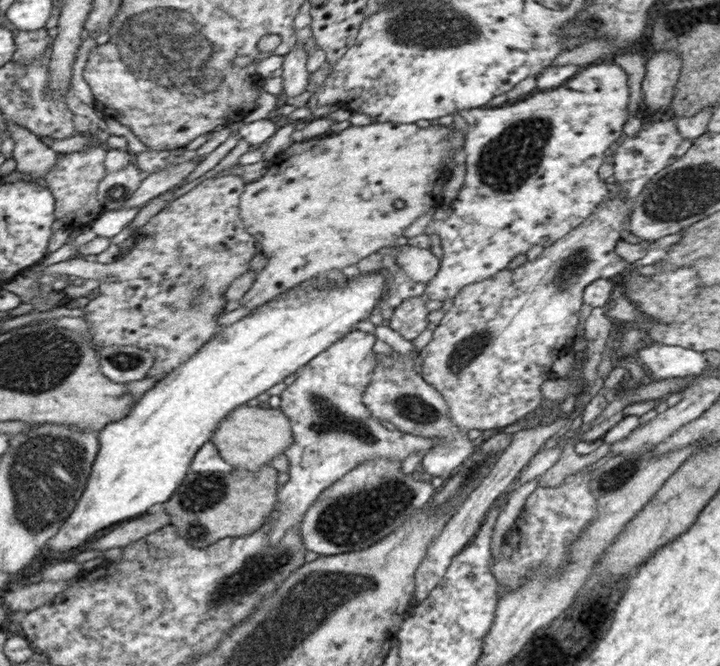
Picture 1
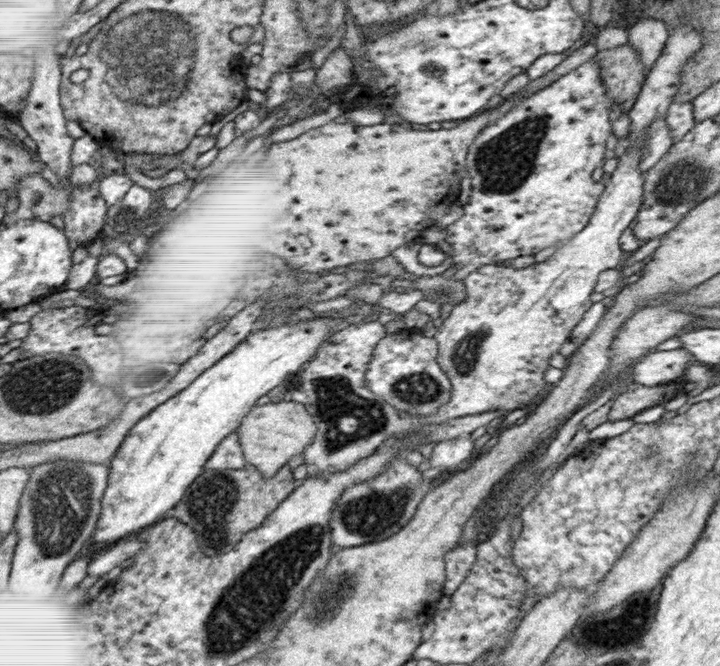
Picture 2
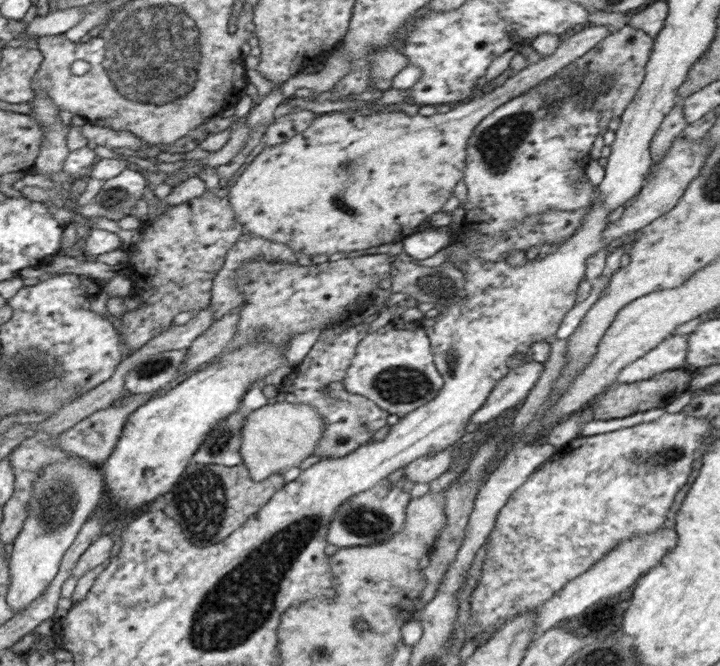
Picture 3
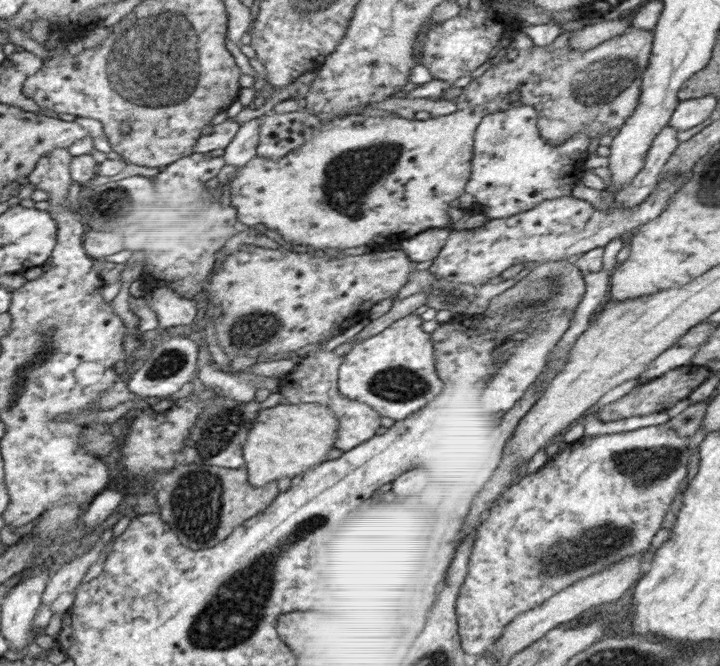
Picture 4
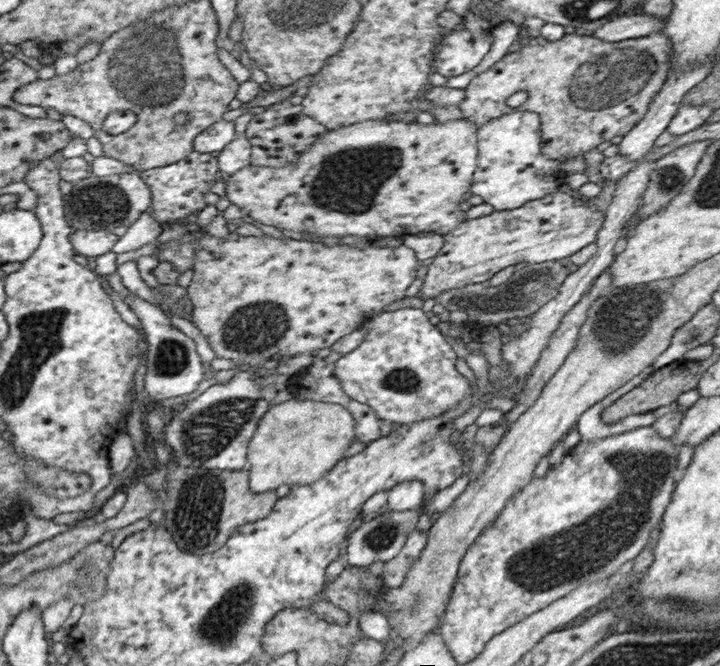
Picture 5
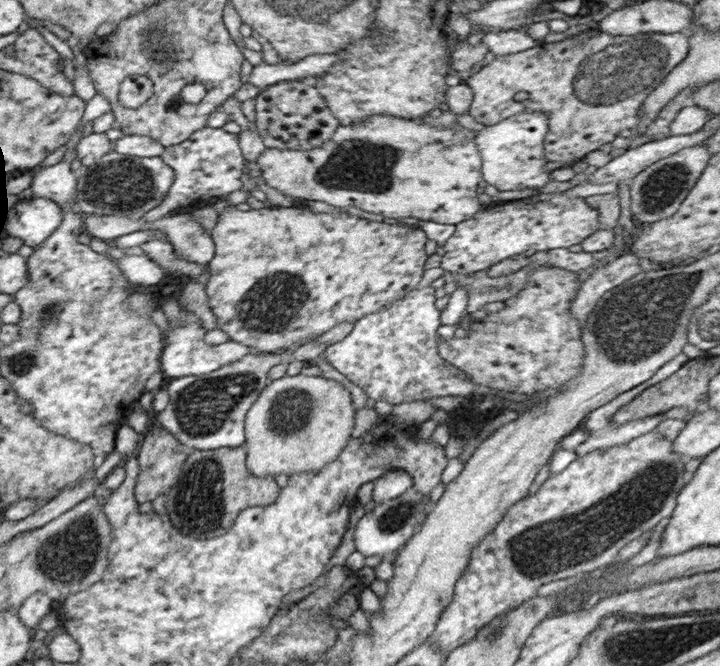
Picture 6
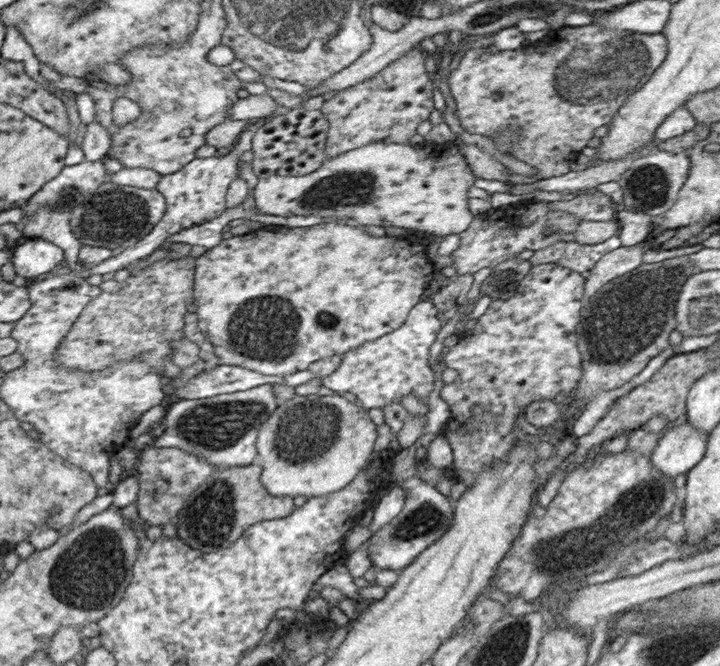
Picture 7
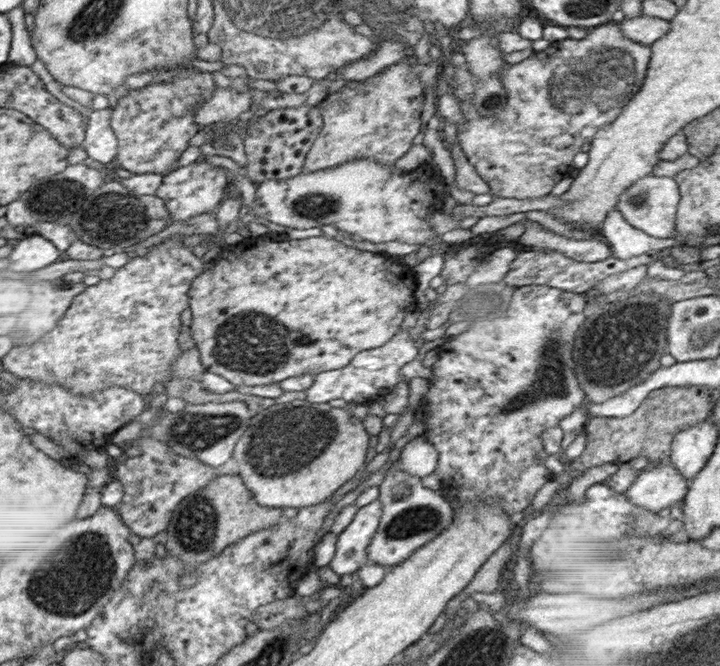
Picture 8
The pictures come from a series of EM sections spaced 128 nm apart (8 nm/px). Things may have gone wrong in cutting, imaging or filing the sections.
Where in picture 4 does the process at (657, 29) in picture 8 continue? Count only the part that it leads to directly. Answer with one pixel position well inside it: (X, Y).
(590, 36)

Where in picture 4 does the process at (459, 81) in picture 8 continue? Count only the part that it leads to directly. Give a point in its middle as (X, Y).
(593, 91)

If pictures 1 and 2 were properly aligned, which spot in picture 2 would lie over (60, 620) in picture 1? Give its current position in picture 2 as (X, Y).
(89, 635)

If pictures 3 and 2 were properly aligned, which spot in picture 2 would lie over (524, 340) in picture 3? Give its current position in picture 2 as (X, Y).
(532, 347)

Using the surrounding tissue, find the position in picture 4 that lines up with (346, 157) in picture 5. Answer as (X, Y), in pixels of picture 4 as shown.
(346, 159)

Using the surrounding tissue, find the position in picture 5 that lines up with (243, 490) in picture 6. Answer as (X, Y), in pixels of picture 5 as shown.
(241, 509)

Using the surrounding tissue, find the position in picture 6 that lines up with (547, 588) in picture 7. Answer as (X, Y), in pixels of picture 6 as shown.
(533, 581)

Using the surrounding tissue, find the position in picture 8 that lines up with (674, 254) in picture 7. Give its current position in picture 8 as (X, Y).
(676, 275)

